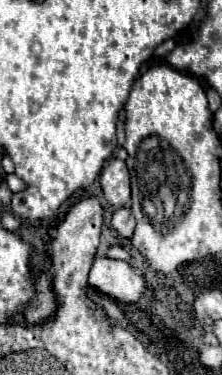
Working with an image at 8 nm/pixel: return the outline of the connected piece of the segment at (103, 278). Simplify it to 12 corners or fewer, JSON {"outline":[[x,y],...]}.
{"outline":[[95,256],[89,286],[136,303],[145,280],[123,260]]}

